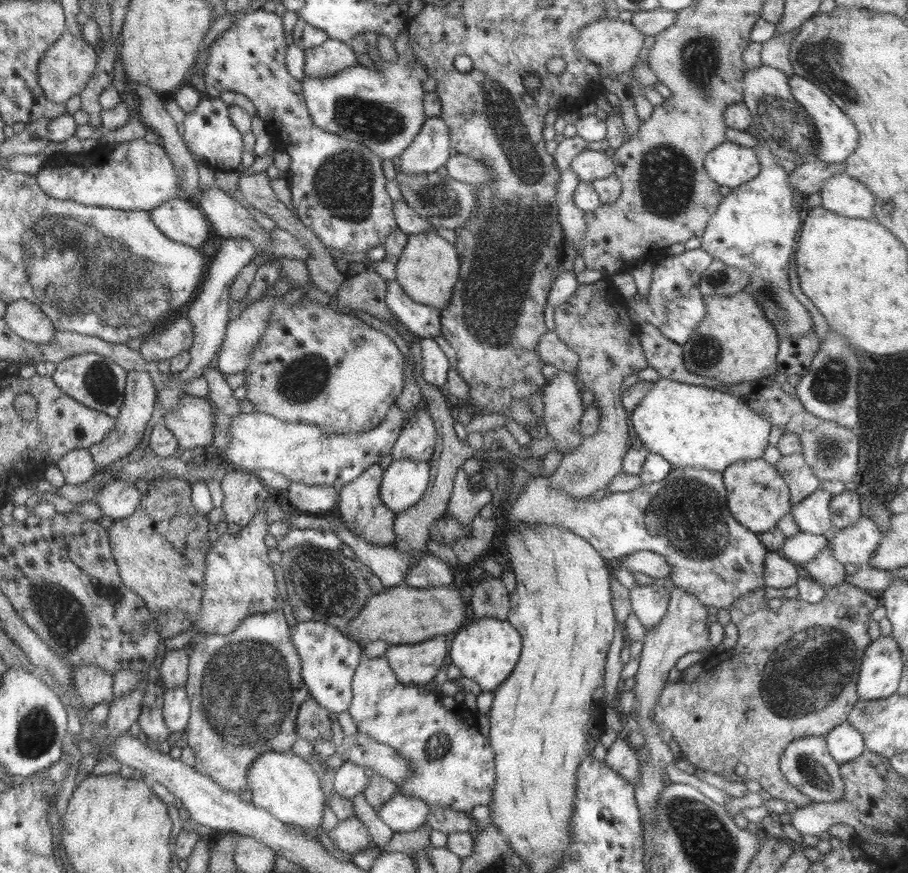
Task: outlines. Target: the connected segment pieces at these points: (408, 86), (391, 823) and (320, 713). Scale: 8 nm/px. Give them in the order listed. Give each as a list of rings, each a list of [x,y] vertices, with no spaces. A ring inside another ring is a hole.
[[[403,28],[392,41],[392,46],[397,52],[393,61],[380,56],[371,67],[358,63],[334,76],[306,76],[301,83],[311,119],[318,128],[367,145],[382,161],[400,156],[412,144],[427,119],[424,110],[427,92],[422,88],[422,81],[429,77],[429,72],[418,62],[407,28]],[[410,60],[418,64],[409,65]]]
[[[397,792],[378,808],[377,814],[394,833],[401,833],[426,825],[430,811],[424,800]]]
[[[308,698],[299,708],[295,720],[295,731],[313,745],[320,738],[331,738],[330,711],[319,704],[319,701]]]

